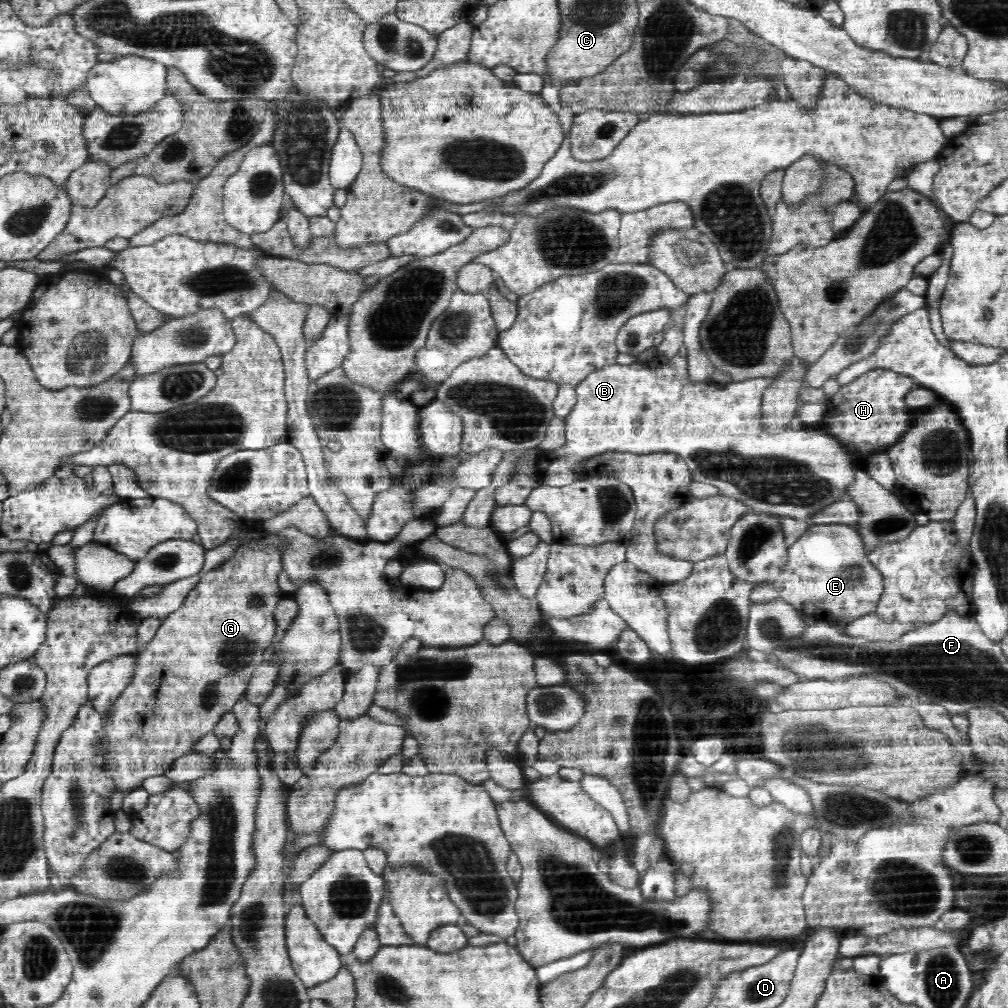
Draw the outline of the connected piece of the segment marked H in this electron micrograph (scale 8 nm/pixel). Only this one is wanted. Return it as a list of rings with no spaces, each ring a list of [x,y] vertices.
[[[888,369],[871,370],[830,398],[822,420],[824,427],[863,462],[875,452],[888,450],[905,433],[912,412],[904,397],[916,386],[916,380],[908,375]]]

